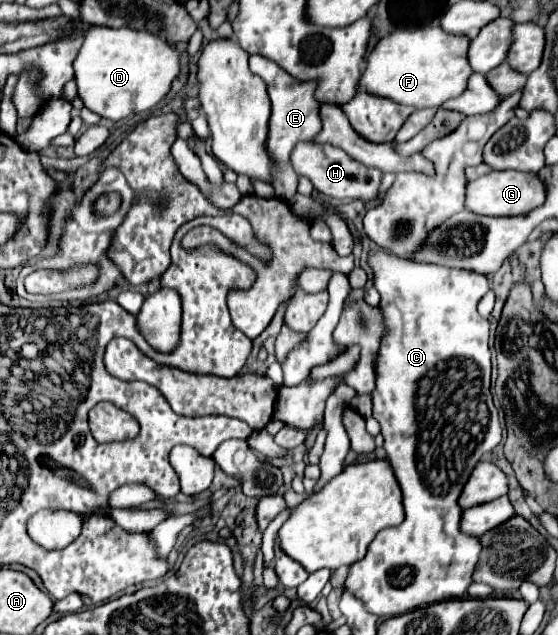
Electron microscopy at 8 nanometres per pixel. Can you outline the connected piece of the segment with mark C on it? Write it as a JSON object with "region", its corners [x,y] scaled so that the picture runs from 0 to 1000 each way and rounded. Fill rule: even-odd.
{"region":[[[661,395],[658,414],[668,427],[668,452],[679,458],[683,474],[679,474],[679,487],[686,493],[686,512],[690,512],[690,528],[683,534],[683,546],[679,546],[679,559],[672,569],[672,584],[676,584],[676,603],[672,613],[665,619],[668,625],[668,657],[679,663],[683,669],[683,685],[690,688],[690,710],[694,710],[694,723],[708,742],[708,751],[715,757],[715,767],[722,773],[722,802],[726,802],[726,817],[719,827],[711,830],[694,830],[686,836],[679,836],[679,843],[672,846],[672,852],[665,852],[658,874],[629,890],[625,909],[622,909],[622,931],[629,931],[636,940],[643,940],[661,965],[672,965],[679,972],[708,972],[708,969],[722,969],[733,965],[740,959],[783,950],[783,946],[797,946],[797,943],[823,943],[833,940],[837,924],[844,921],[844,906],[848,896],[855,890],[858,871],[862,871],[862,855],[855,846],[833,843],[823,836],[823,820],[826,820],[826,798],[819,795],[819,786],[830,773],[830,761],[837,757],[837,751],[844,748],[848,735],[858,729],[858,723],[884,710],[894,694],[898,694],[898,669],[894,669],[894,657],[891,657],[891,644],[884,638],[880,619],[876,619],[876,594],[880,594],[880,556],[876,556],[876,506],[866,502],[855,493],[855,477],[858,471],[876,458],[876,446],[873,436],[855,430],[855,427],[823,427],[823,424],[808,424],[808,420],[794,420],[794,417],[776,417],[776,414],[751,414],[751,411],[729,411],[729,408],[715,408],[701,398],[690,395]]]}

